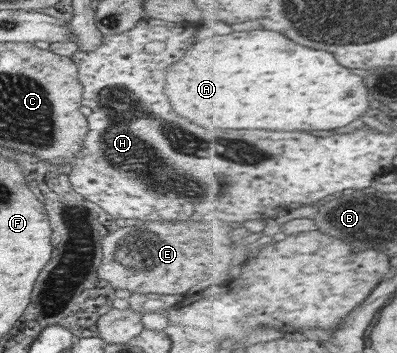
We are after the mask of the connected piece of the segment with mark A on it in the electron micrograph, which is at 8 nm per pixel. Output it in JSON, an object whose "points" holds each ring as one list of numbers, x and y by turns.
{"points":[[272,30,234,32,230,36,210,36,192,44,184,56,166,68,164,92,170,106,182,118,202,128,242,130,242,128,268,128,268,130,334,130,352,124,372,107,370,90,364,76,352,74,348,67,340,66,332,52,314,50,292,42,284,34]]}

